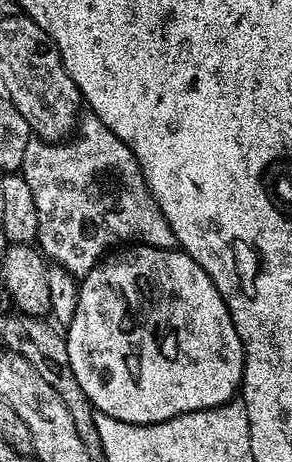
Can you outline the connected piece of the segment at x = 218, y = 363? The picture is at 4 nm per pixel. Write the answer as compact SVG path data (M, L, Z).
M149 244L124 246L119 250L109 251L82 277L79 285L78 310L74 310L74 318L66 326L70 370L74 370L78 386L82 386L82 391L86 393L86 398L96 412L110 414L110 418L118 418L131 424L161 424L182 414L222 406L241 391L244 379L244 347L238 338L238 330L234 330L230 310L222 294L218 294L218 286L214 286L210 274L206 274L206 270L202 270L202 266L198 266L198 262L194 262L194 258L190 258L187 252L176 248L151 248Z

